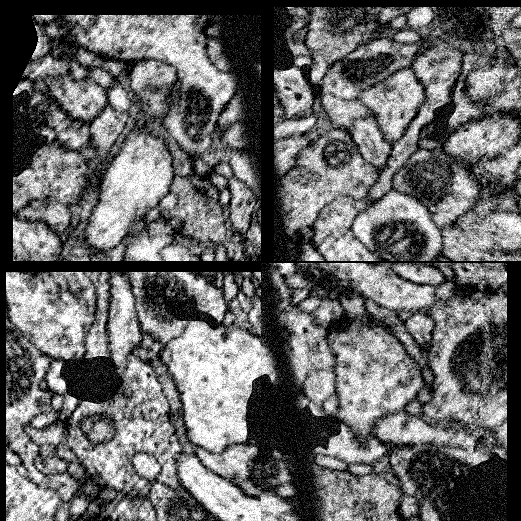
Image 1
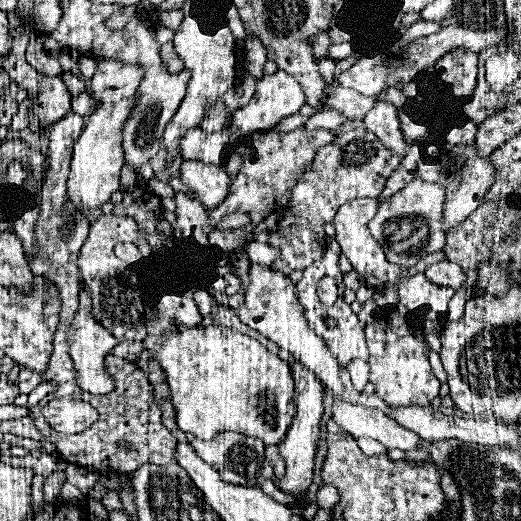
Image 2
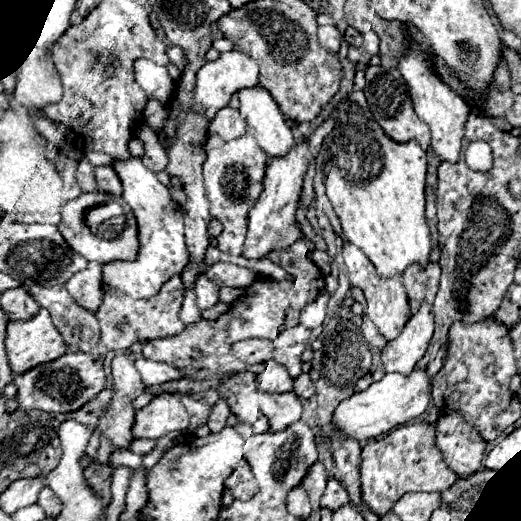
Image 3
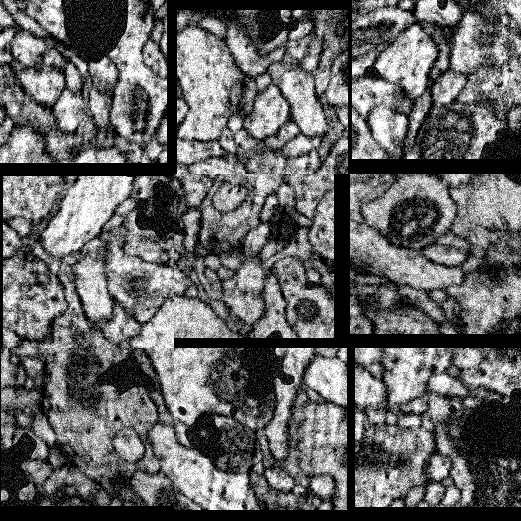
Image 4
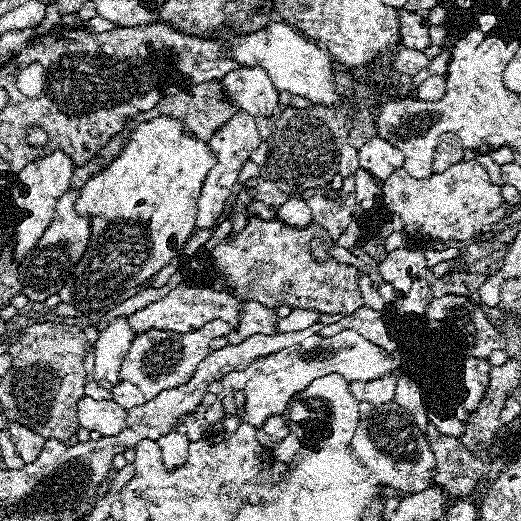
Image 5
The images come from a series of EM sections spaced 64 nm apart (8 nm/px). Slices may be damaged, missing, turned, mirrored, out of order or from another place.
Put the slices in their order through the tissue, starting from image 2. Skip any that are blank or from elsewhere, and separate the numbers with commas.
2, 1, 4, 3, 5

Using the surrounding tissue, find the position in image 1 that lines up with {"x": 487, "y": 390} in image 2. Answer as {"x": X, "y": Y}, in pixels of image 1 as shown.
{"x": 479, "y": 389}

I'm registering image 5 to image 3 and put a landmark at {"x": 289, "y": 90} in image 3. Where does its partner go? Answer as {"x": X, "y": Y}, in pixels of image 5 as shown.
{"x": 69, "y": 363}

